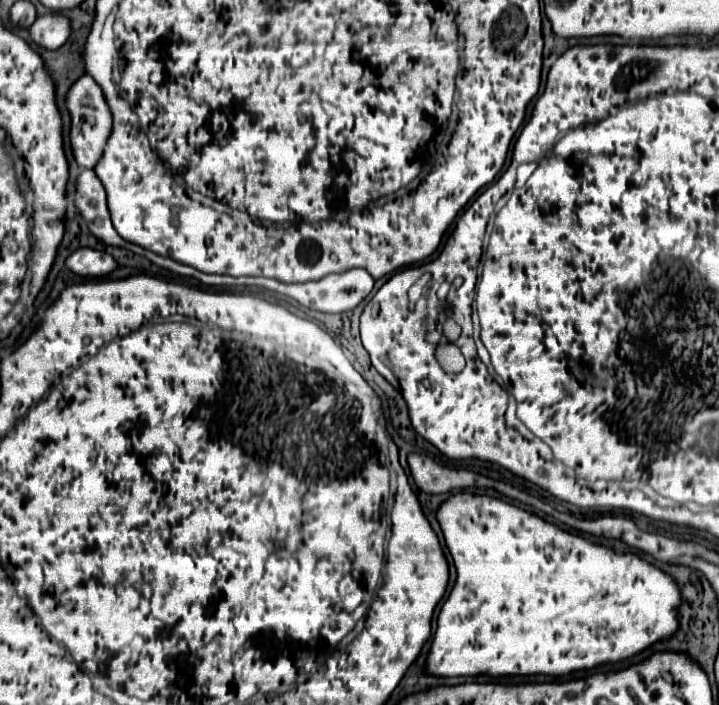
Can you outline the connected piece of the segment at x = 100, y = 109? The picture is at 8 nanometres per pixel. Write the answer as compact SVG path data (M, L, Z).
M90 75L80 77L80 81L76 81L76 85L68 91L68 111L72 115L70 141L72 141L74 157L80 167L94 169L96 161L100 161L106 141L112 133L112 113L110 113L108 101L106 101L100 85Z

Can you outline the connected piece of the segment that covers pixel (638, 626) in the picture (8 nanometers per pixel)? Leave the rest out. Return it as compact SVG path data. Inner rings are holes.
M468 491L456 493L448 497L436 515L440 529L444 533L446 547L454 559L456 565L456 583L452 587L452 593L444 601L440 615L438 615L438 629L430 647L430 653L426 657L426 673L434 677L476 677L476 675L486 675L486 677L530 677L530 675L550 675L550 677L562 677L570 675L574 671L584 671L584 669L594 669L600 665L610 665L610 663L620 663L626 661L650 645L670 639L678 631L678 607L682 605L682 593L676 581L658 569L656 565L640 559L636 553L616 553L614 549L606 545L598 545L588 541L586 537L578 533L564 531L556 527L554 523L544 521L542 517L524 511L516 505L510 505L502 499L488 497L488 495L474 495Z

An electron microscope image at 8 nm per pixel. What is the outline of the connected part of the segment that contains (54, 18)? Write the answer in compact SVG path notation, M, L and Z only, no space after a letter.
M46 13L30 27L32 41L46 49L60 49L70 37L70 19L62 13Z

